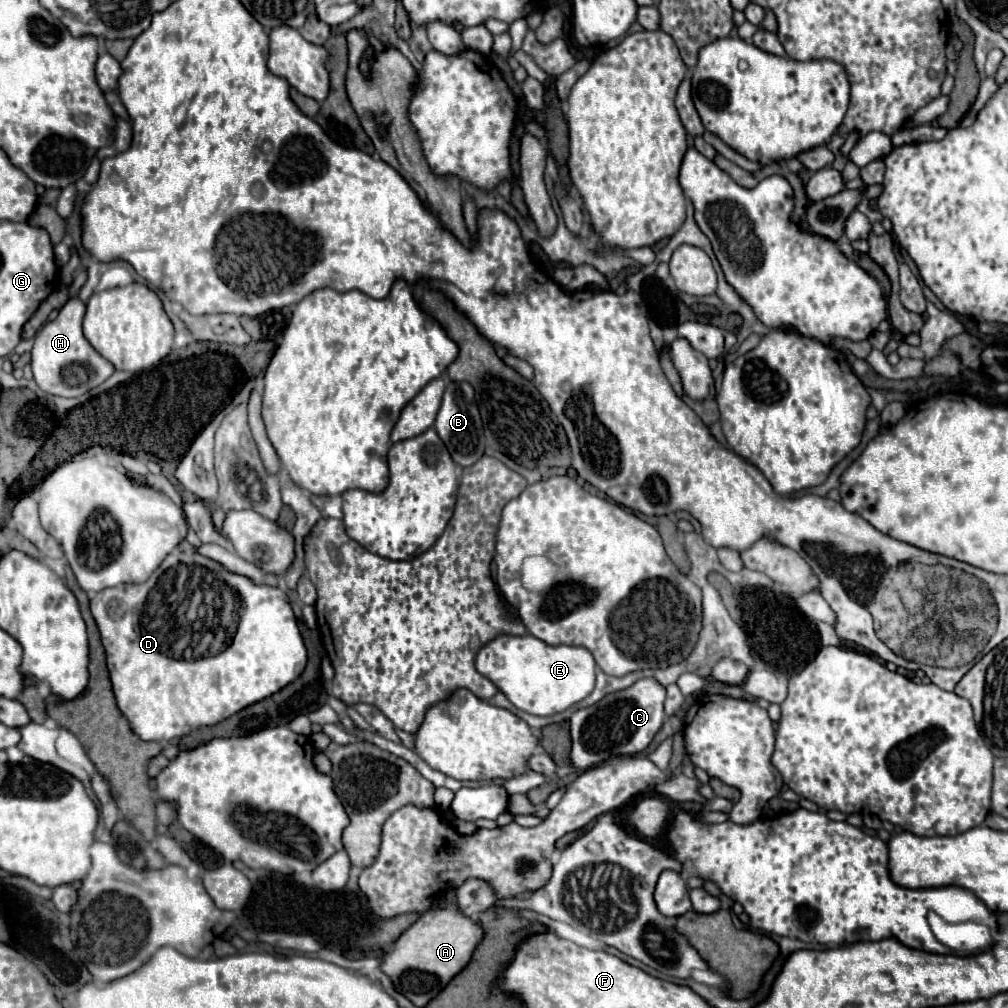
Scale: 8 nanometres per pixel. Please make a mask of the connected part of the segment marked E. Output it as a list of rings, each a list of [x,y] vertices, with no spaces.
[[[530,634],[494,638],[480,648],[476,668],[494,682],[516,708],[534,716],[552,716],[568,710],[584,700],[596,684],[596,662],[586,648],[548,646]]]

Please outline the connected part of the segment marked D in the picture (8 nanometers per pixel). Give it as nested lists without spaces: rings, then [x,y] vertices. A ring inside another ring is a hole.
[[[174,550],[172,554],[166,556],[166,560],[158,566],[158,570],[144,584],[120,584],[120,586],[106,588],[106,590],[94,594],[90,600],[90,610],[92,610],[92,616],[98,624],[98,630],[102,634],[102,644],[104,644],[106,660],[108,660],[108,672],[110,672],[110,680],[114,686],[118,708],[130,720],[132,730],[142,740],[168,742],[172,738],[186,736],[188,732],[192,732],[200,726],[218,724],[220,720],[230,718],[232,714],[240,712],[242,708],[246,708],[254,702],[260,702],[260,700],[272,696],[274,692],[282,690],[284,686],[294,682],[306,666],[306,648],[304,648],[304,642],[302,642],[302,636],[300,636],[300,630],[296,624],[296,616],[292,612],[292,606],[290,606],[288,594],[280,588],[274,588],[274,586],[252,584],[246,576],[232,574],[232,572],[224,570],[218,562],[212,562],[210,558],[206,558],[198,552],[184,554],[180,550]]]

